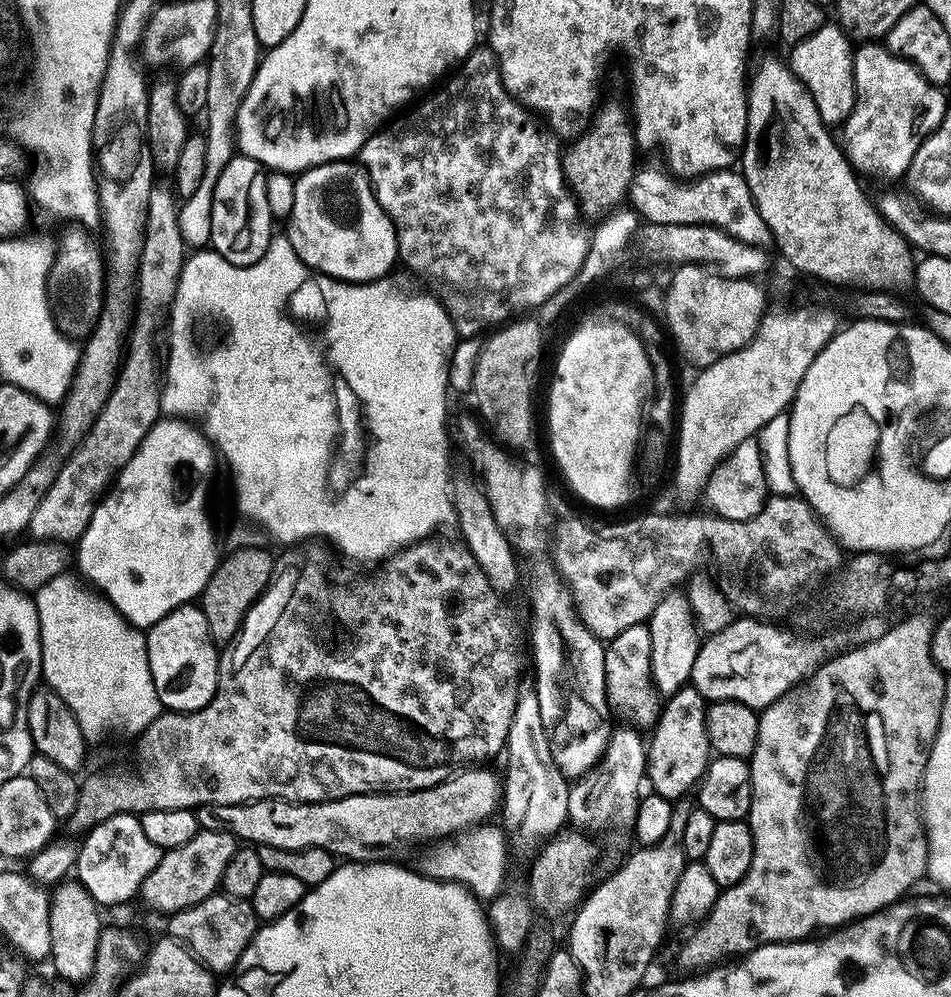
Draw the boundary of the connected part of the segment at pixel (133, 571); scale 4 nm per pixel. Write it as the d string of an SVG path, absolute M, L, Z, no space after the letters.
M161 418L157 420L155 426L150 430L150 434L146 434L146 438L142 438L142 446L138 446L134 458L130 458L130 462L126 462L126 466L120 471L114 487L94 510L94 518L90 518L86 530L80 535L78 543L75 545L74 564L75 567L80 567L81 573L79 572L79 575L89 585L99 589L104 599L110 601L123 614L125 620L138 629L147 630L162 618L166 618L166 614L170 614L170 610L174 610L183 604L193 603L204 591L206 582L210 582L210 578L214 574L218 563L218 555L216 556L218 536L216 540L216 524L212 521L211 514L208 513L208 495L212 492L212 479L216 476L216 464L218 468L216 449L213 448L208 437L200 431L193 421L179 418Z

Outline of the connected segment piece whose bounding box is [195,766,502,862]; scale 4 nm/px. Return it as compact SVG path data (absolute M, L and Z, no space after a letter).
M468 766L463 770L451 775L443 780L441 784L435 784L429 788L423 788L417 792L367 792L361 796L347 796L341 800L327 800L321 804L297 804L294 800L252 800L249 804L203 804L201 808L195 809L196 817L203 830L218 830L219 832L229 832L235 836L237 841L247 842L252 846L278 846L278 850L302 850L303 848L321 848L332 853L337 858L347 858L352 862L388 862L399 848L404 848L407 844L416 844L419 840L435 842L441 838L447 838L457 832L463 832L470 828L475 828L485 822L491 821L492 816L497 815L502 804L502 780L488 769L488 766Z

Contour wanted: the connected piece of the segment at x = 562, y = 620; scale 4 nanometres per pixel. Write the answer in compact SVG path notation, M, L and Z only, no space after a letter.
M554 574L536 579L532 586L534 687L554 762L558 762L562 774L569 778L586 774L600 761L612 733L612 724L608 722L604 649L601 640L581 622L567 584Z

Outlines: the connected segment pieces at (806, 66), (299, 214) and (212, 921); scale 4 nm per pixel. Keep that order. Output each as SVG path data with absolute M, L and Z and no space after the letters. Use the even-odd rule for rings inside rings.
M826 22L810 38L791 45L790 67L796 77L804 83L818 114L829 126L843 125L856 105L856 79L854 78L854 44L839 23Z
M351 159L331 160L295 177L294 210L290 210L286 221L286 235L294 254L302 258L308 268L330 276L333 280L343 280L349 284L371 284L385 279L384 276L398 264L396 251L396 231L392 220L382 210L368 180L367 171Z
M225 894L207 896L205 900L190 906L186 910L171 913L167 920L167 935L183 944L185 948L189 948L192 951L193 958L213 974L231 973L232 969L236 967L238 958L242 958L246 946L250 946L258 927L251 899ZM200 932L204 932L204 936L212 938L212 944L210 944L210 940L206 944L206 940L202 940Z

